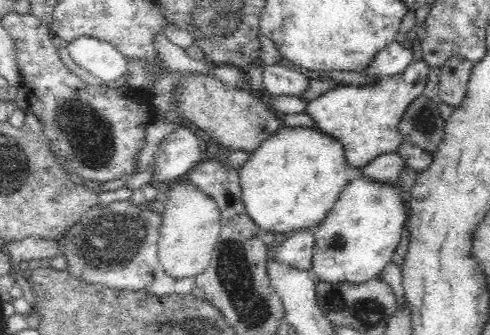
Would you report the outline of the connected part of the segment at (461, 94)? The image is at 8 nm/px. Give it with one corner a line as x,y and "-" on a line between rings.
448,57
448,62
440,68
438,75
440,100
448,106
458,108
466,96
469,76
474,66
474,63
464,57

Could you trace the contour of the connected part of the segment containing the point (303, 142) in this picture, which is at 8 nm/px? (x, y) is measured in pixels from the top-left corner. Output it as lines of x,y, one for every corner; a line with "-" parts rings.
282,126
281,130
272,134
268,140
264,140
252,152
239,170
241,197
247,215
260,232
272,232
278,239
298,232
298,230
313,230
334,208
344,185
350,182
348,167
340,141
327,134
322,134
315,127
285,128

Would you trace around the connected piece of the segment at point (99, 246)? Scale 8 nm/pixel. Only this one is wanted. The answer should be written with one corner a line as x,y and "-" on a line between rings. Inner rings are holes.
131,199
114,201
107,206
97,203
92,208
88,208
84,216
59,237
62,255
68,262
67,276
70,279
82,280
89,284
110,287
111,290
144,291
147,294
154,294
162,298
172,294
191,294
196,288
195,278
184,278
184,280
175,281
161,266
157,255
160,223
161,213
159,211
143,208
142,204
133,204

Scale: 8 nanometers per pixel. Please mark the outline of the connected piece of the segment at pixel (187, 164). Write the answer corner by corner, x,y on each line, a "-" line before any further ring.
186,123
166,134
155,150
152,163
156,176
151,184
160,188
164,184
184,179
190,170
201,163
201,149
200,140

